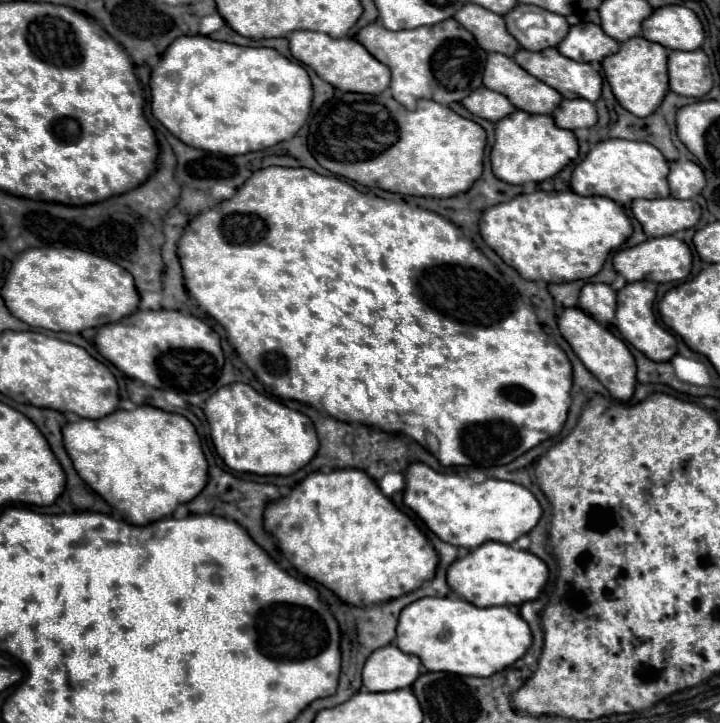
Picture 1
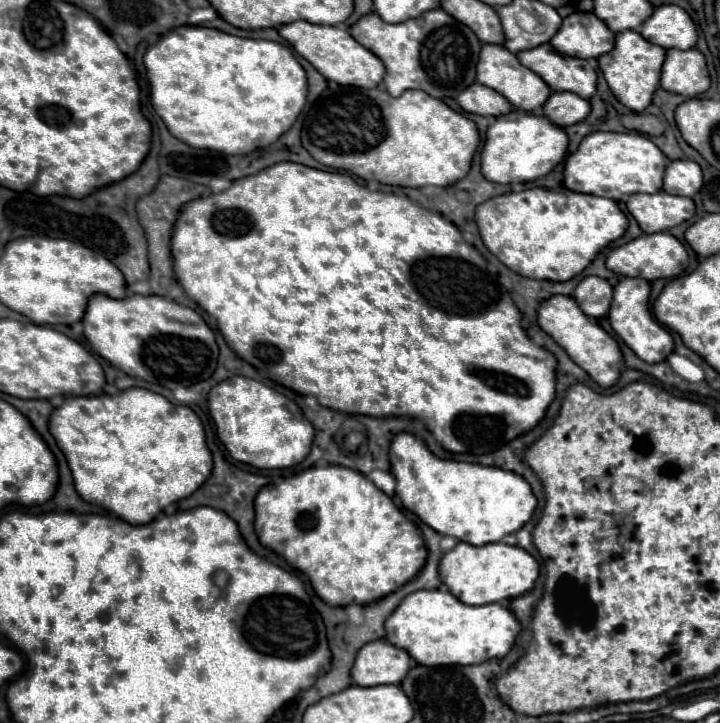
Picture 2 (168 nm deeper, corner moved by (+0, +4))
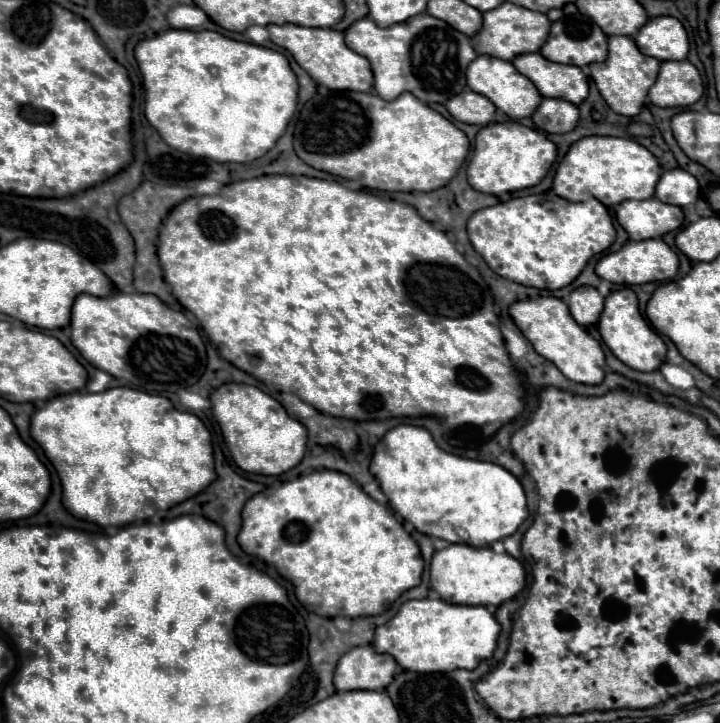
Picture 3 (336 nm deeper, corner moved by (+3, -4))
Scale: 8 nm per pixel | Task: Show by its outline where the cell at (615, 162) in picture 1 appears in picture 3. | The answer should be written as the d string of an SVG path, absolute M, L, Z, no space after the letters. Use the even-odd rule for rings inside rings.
M586 136L574 142L558 164L552 190L570 202L596 198L604 206L616 206L622 200L646 200L654 196L660 172L662 170L656 156L630 138Z

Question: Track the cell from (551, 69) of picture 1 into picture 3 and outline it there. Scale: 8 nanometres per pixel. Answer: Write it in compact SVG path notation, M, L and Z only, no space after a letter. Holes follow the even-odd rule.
M540 52L516 56L512 64L530 78L546 98L562 98L580 106L588 96L588 78L578 66L550 62Z

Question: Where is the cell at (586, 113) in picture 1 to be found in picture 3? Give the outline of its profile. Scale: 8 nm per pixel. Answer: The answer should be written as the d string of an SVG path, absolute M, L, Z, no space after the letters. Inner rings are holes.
M544 98L538 110L534 112L534 124L548 134L566 134L578 124L578 108L566 100Z

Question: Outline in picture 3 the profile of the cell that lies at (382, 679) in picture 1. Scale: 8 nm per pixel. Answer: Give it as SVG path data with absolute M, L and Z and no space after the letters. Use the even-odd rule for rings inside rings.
M356 646L346 652L334 672L336 690L386 690L396 676L396 660L374 652L372 646Z

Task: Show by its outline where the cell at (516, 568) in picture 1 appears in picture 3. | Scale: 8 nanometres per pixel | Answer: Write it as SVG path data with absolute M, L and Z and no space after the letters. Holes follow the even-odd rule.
M450 544L444 550L436 550L430 566L430 584L432 590L450 604L466 606L500 606L506 600L512 600L526 586L524 566L510 554L496 554L492 548L472 548L468 544Z

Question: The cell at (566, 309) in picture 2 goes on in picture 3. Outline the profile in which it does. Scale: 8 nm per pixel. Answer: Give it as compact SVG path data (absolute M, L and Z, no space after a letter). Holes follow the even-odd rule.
M544 296L538 300L524 300L510 306L510 316L522 334L532 342L534 350L554 362L560 372L580 384L600 384L604 380L606 358L598 340L594 340L572 316L568 306L554 296Z

